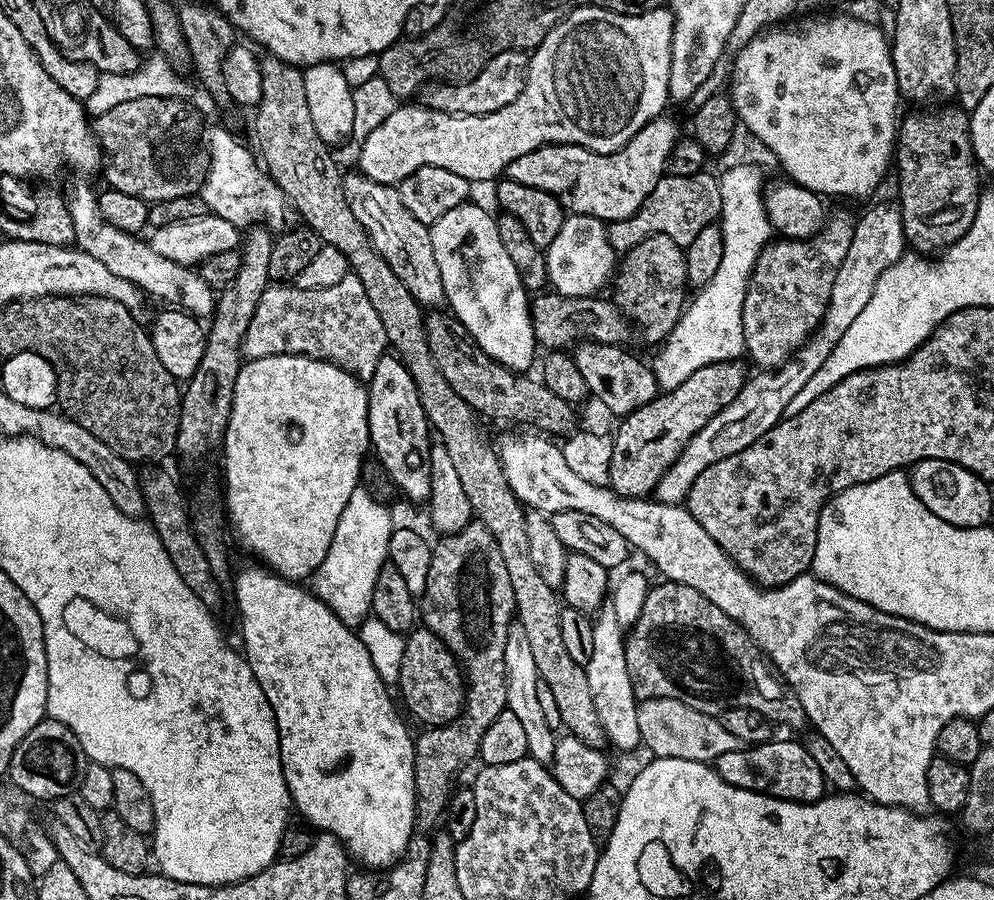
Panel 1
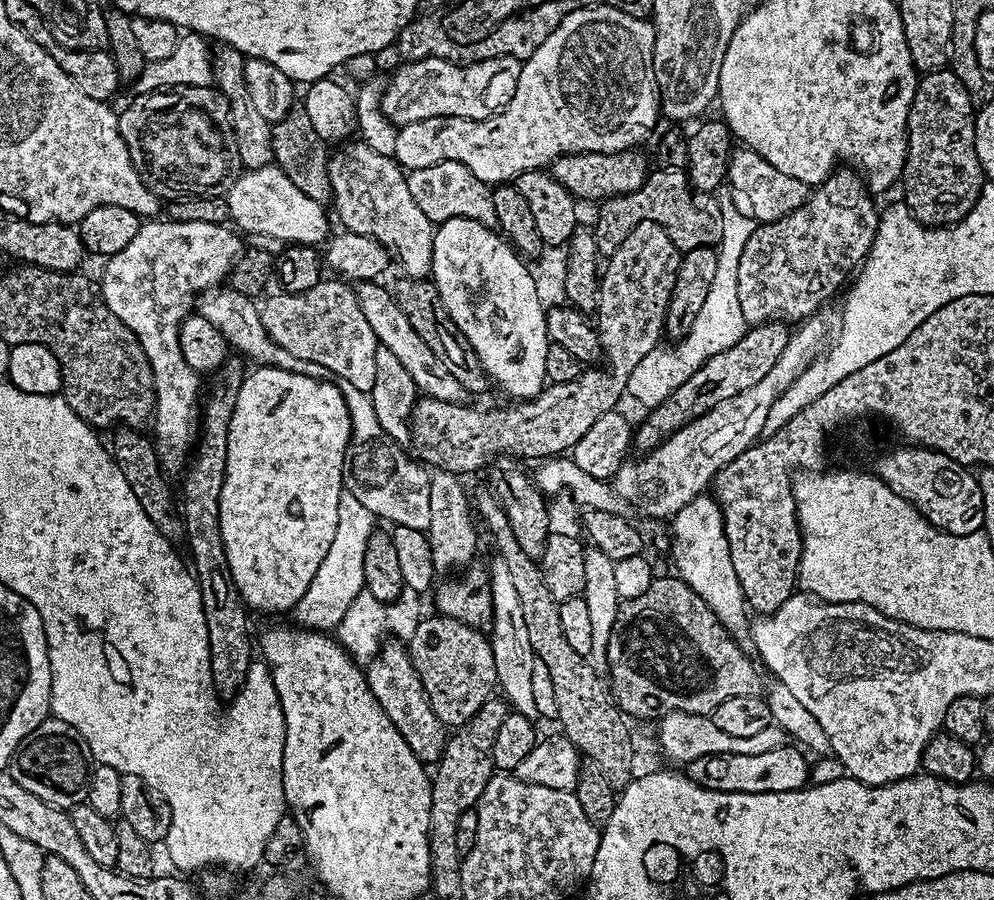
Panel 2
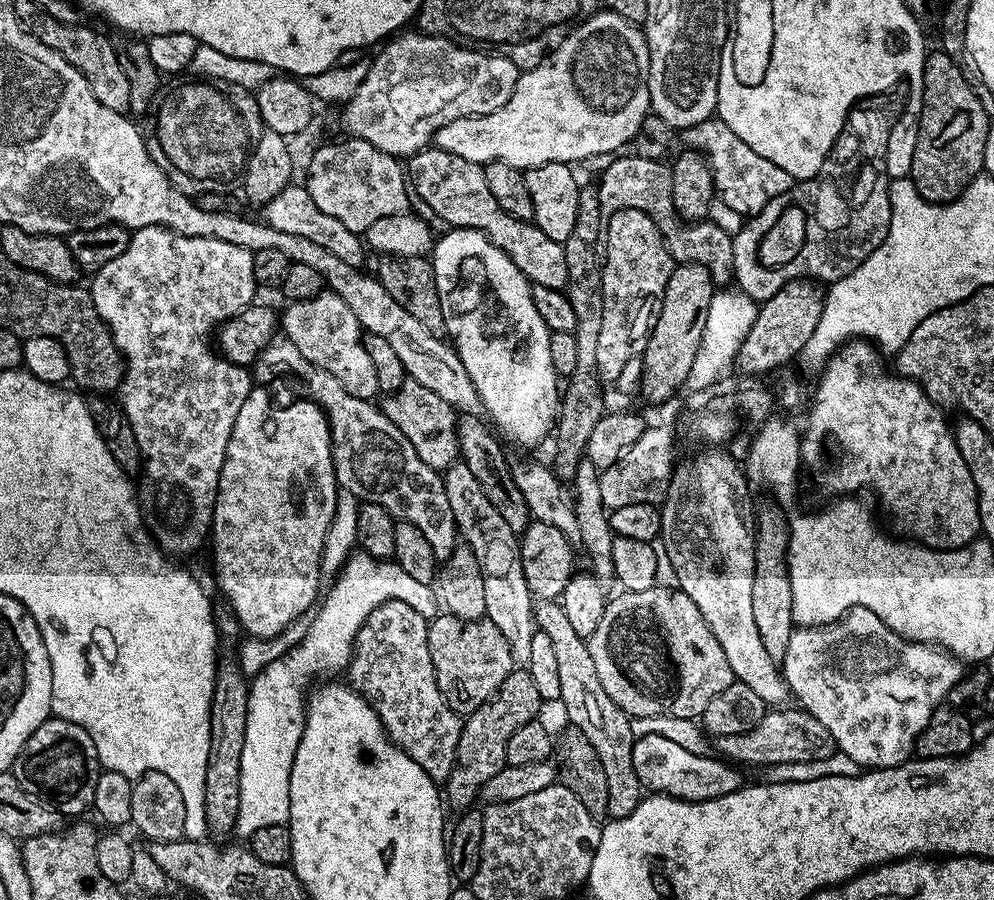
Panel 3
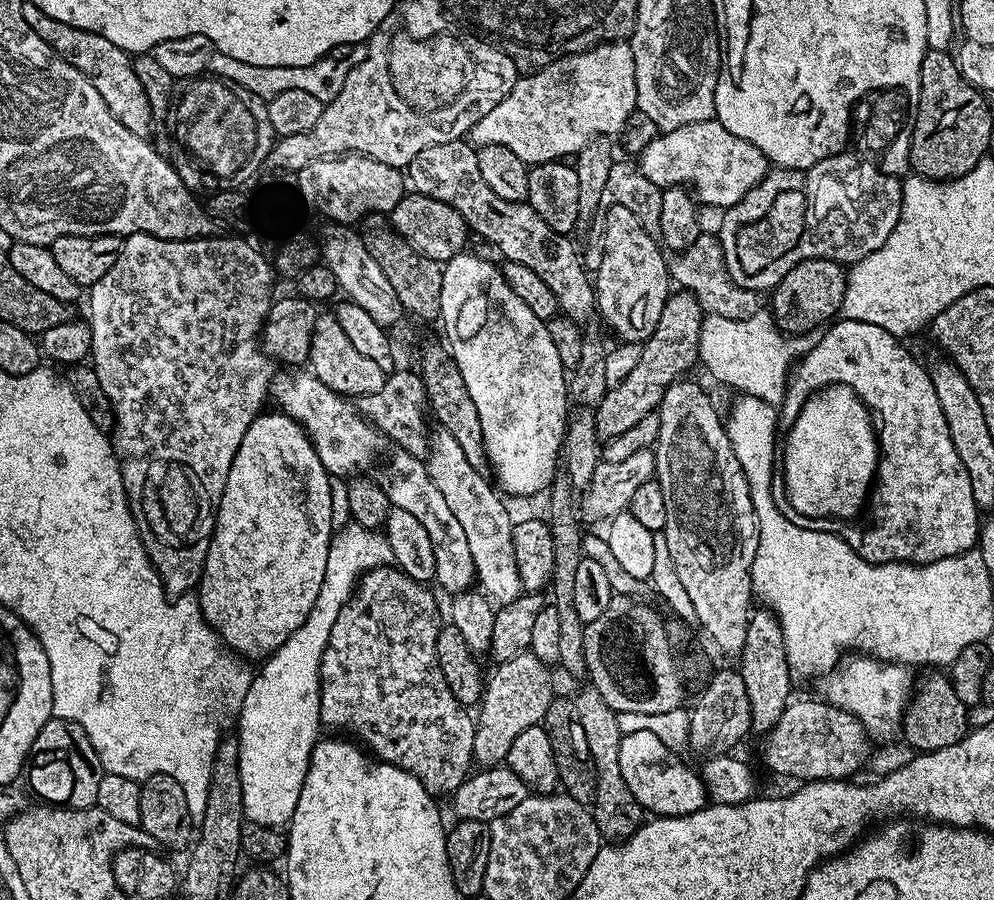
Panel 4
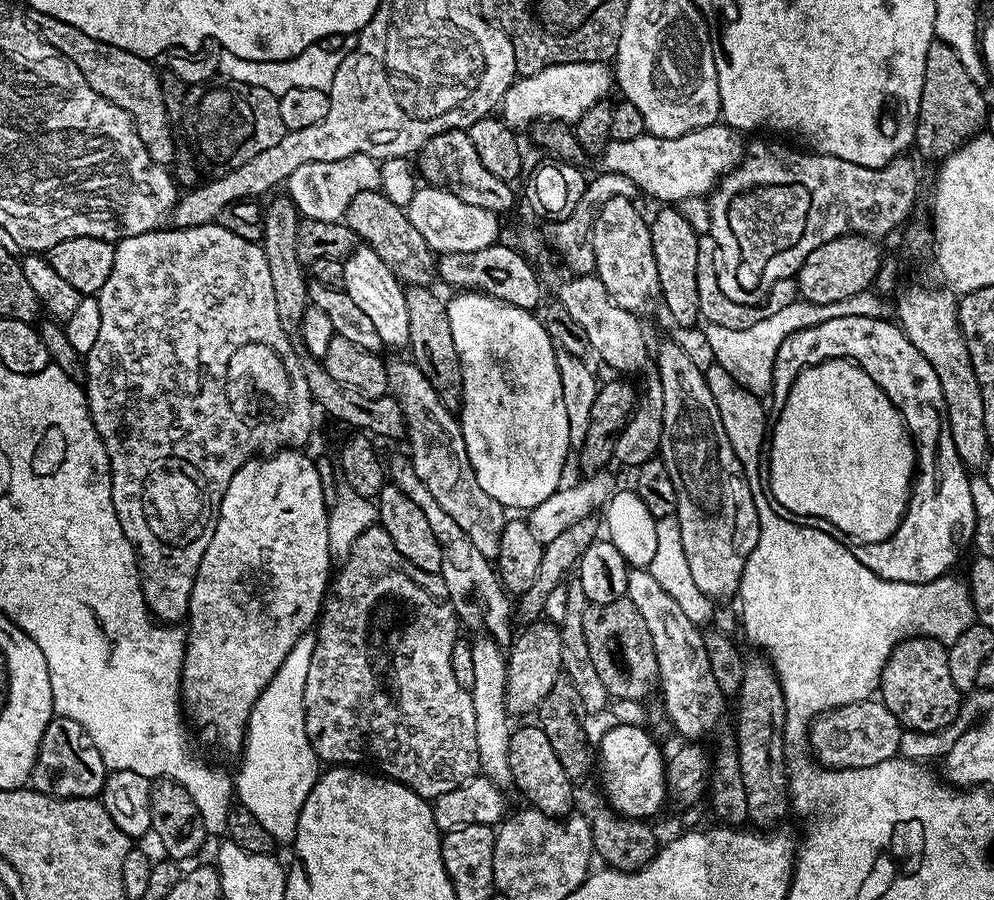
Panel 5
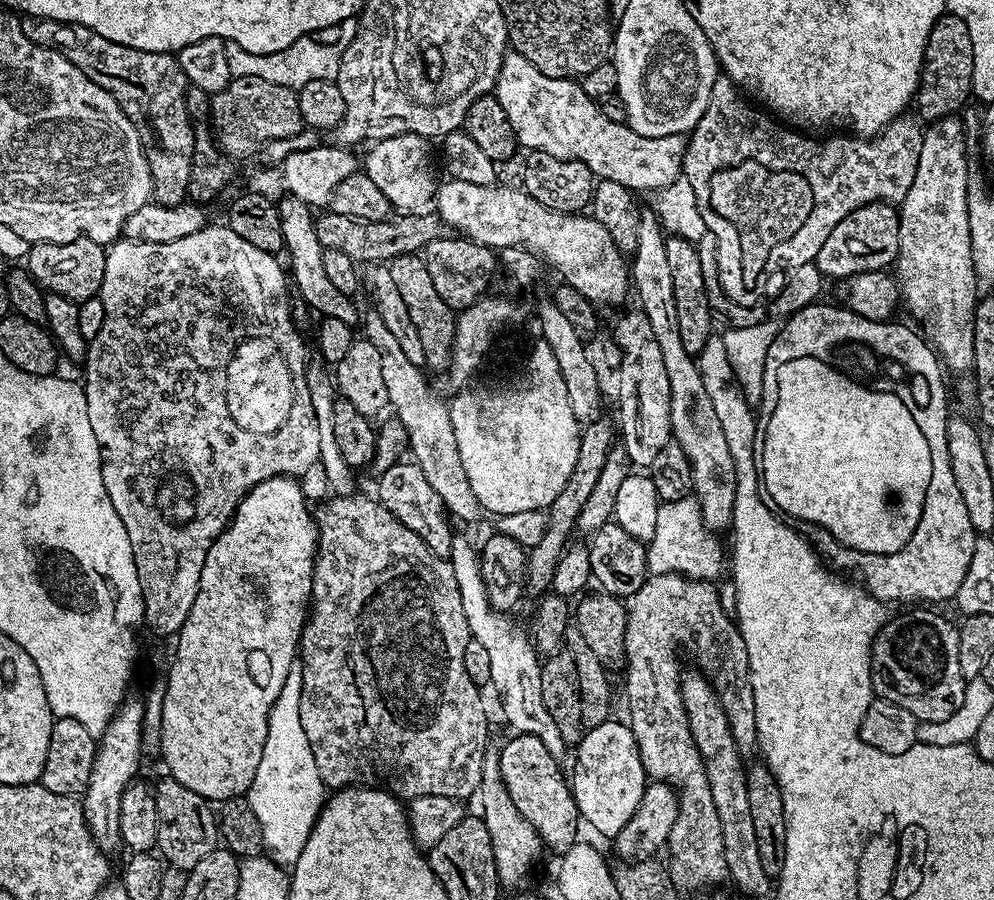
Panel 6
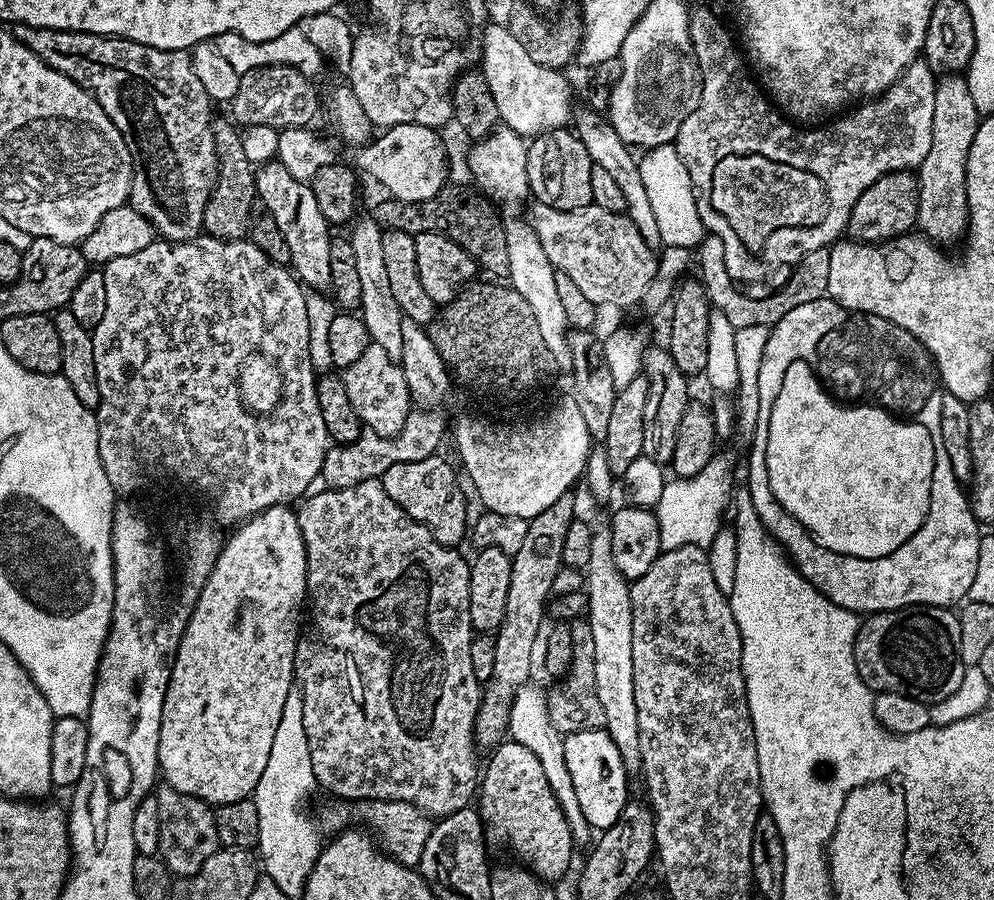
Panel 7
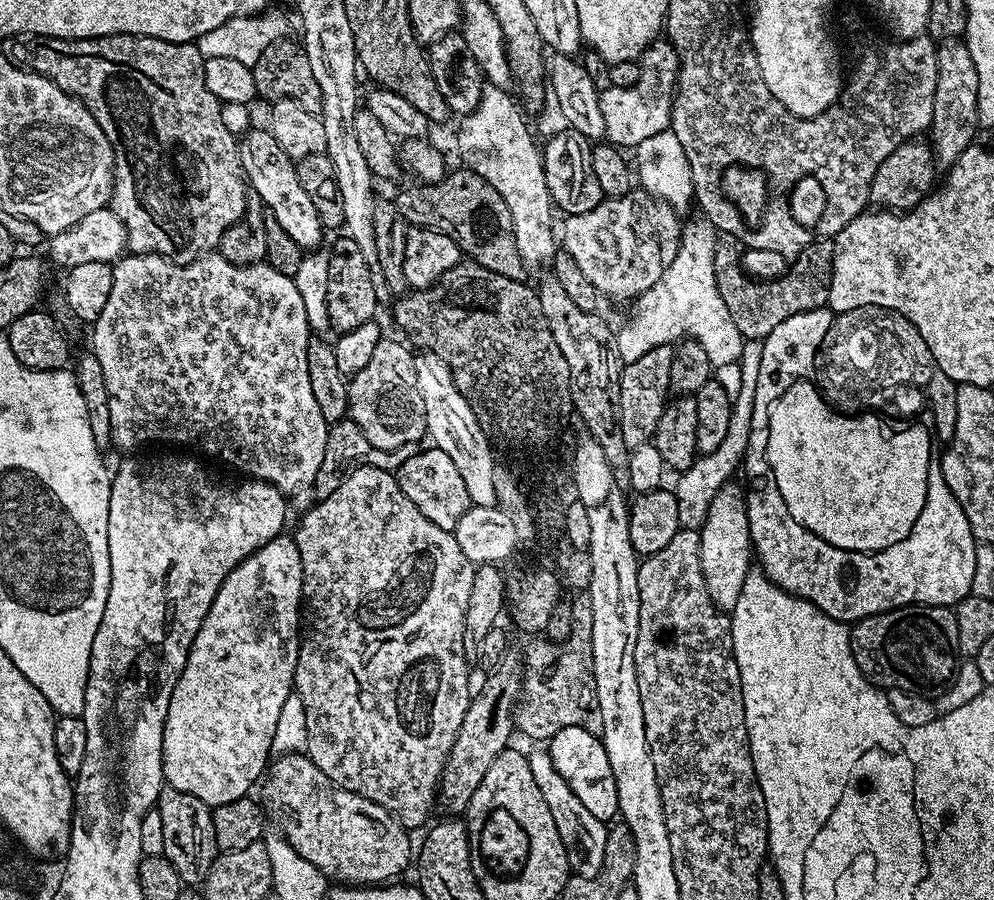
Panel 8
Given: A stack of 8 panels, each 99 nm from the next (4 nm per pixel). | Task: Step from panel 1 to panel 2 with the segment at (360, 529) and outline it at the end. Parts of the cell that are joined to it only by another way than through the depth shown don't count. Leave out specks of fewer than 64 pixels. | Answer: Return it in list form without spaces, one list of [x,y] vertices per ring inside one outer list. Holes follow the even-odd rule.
[[[341,492],[338,498],[338,530],[334,530],[334,542],[330,542],[330,550],[326,550],[326,558],[322,558],[322,566],[318,566],[318,574],[314,574],[314,582],[310,582],[310,590],[302,594],[300,603],[294,609],[295,623],[305,630],[313,630],[325,634],[331,633],[339,626],[346,610],[350,610],[350,602],[365,591],[364,563],[366,550],[374,531],[374,517],[354,494]]]

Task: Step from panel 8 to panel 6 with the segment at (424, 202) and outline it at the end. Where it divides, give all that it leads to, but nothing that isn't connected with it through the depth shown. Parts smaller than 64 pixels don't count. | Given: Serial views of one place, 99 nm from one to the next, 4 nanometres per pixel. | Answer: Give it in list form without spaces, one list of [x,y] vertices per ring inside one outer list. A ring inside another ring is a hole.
[[[328,210],[325,211],[325,216],[315,217],[314,227],[318,242],[324,249],[342,250],[342,254],[347,254],[357,265],[365,266],[364,264],[371,265],[373,262],[390,262],[396,256],[419,253],[424,245],[445,235],[445,225],[435,215],[422,215],[424,214],[400,214],[395,218],[370,222],[366,218],[350,218],[346,214],[334,214]]]

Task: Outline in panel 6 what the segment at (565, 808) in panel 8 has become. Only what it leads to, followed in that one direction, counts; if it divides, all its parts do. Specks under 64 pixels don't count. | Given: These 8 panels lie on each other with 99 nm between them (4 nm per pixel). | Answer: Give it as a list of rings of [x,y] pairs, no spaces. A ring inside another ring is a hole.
[[[460,534],[453,535],[452,549],[447,559],[454,570],[454,578],[458,578],[458,594],[462,594],[462,611],[466,613],[468,635],[486,646],[486,654],[490,658],[491,687],[496,688],[500,695],[500,708],[513,728],[511,731],[538,738],[552,756],[563,757],[566,751],[564,739],[558,734],[558,726],[554,726],[554,718],[550,718],[550,710],[546,710],[546,702],[542,699],[541,657],[529,635],[525,631],[520,632],[519,626],[511,620],[513,617],[490,606],[490,598],[486,598],[486,582],[482,582],[477,545],[472,545]]]

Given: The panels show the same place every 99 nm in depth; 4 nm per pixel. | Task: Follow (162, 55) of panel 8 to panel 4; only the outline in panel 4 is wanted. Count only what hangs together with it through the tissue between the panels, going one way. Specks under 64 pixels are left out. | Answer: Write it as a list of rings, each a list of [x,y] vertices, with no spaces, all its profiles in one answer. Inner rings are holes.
[[[31,2],[24,3],[22,14],[34,34],[38,34],[38,38],[42,38],[42,42],[46,42],[46,46],[50,46],[63,60],[70,62],[70,66],[74,66],[74,70],[83,74],[90,86],[94,86],[94,90],[102,94],[102,102],[106,102],[110,114],[119,118],[126,130],[130,130],[135,136],[143,137],[151,133],[150,102],[147,101],[146,92],[135,73],[133,57],[129,53],[114,46],[114,42],[102,38],[102,34],[94,34],[90,30],[82,30],[66,22],[58,22],[58,18],[50,18],[50,14],[46,14]]]

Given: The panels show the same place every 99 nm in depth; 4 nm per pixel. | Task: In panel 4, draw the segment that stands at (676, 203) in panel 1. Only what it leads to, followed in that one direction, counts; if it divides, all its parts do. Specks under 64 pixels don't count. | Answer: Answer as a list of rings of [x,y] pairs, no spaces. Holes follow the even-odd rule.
[[[701,234],[693,244],[688,245],[670,260],[670,276],[676,280],[681,289],[692,292],[698,302],[710,316],[721,316],[730,321],[746,321],[754,314],[758,314],[765,307],[766,300],[761,293],[738,286],[730,278],[728,268],[724,264],[724,245],[719,235]]]

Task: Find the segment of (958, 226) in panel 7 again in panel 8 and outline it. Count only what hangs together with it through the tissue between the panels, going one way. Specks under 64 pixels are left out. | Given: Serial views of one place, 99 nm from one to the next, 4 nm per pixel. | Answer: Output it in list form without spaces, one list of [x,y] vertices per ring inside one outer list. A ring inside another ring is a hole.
[[[950,40],[936,49],[938,78],[934,86],[934,114],[930,129],[930,143],[940,166],[950,166],[977,139],[978,118],[978,69],[970,58],[967,43]],[[932,136],[932,137],[931,137]]]

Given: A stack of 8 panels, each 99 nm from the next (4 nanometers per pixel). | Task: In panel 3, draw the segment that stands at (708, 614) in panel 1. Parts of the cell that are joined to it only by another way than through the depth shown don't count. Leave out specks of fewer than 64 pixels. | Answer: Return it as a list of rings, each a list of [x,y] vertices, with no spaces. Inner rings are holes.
[[[655,586],[641,592],[624,590],[620,594],[605,603],[598,630],[587,637],[590,658],[594,658],[602,690],[606,690],[606,694],[610,694],[614,703],[630,718],[673,716],[696,720],[703,717],[706,706],[710,706],[710,698],[722,694],[726,686],[733,684],[734,677],[722,645],[718,638],[714,638],[714,630],[710,630],[706,618],[702,618],[702,610],[690,602],[685,592],[671,588]]]

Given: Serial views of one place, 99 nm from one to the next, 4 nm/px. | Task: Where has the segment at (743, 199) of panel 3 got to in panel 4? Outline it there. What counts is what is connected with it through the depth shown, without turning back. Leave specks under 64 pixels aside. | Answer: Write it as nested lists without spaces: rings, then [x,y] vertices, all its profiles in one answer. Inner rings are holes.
[[[715,118],[661,132],[646,150],[638,153],[638,167],[661,189],[691,186],[700,204],[725,210],[731,210],[750,189],[760,185],[770,171],[769,162],[758,146],[738,138],[738,134],[730,134]]]

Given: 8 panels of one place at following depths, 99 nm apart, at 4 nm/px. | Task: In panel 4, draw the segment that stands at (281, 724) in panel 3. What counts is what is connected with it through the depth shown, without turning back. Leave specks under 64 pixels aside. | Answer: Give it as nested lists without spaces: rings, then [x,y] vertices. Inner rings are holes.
[[[355,522],[333,531],[326,554],[326,574],[322,574],[322,587],[318,590],[314,610],[310,610],[306,622],[259,665],[250,690],[244,692],[244,701],[238,706],[239,770],[245,819],[277,830],[291,823],[313,747],[322,730],[320,663],[330,630],[334,630],[334,622],[338,622],[338,614],[342,614],[342,606],[352,597],[361,576],[392,563],[390,542],[383,531]]]

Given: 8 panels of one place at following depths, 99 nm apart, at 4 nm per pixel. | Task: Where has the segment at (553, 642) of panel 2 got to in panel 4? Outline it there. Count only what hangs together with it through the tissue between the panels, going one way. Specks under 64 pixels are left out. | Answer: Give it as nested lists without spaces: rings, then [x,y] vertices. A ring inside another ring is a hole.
[[[585,688],[585,692],[575,693],[574,699],[578,706],[582,730],[586,730],[586,746],[590,746],[590,754],[596,767],[596,799],[592,801],[590,811],[605,841],[629,840],[645,824],[646,813],[638,798],[630,794],[630,786],[626,786],[626,778],[622,778],[622,766],[618,766],[621,732],[617,713],[610,706],[606,706],[596,688]]]

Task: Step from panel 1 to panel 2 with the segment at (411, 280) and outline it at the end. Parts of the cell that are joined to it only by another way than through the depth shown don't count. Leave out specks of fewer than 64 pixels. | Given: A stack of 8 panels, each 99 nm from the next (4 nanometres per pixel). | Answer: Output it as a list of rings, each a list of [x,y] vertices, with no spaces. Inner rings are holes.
[[[348,142],[337,147],[328,157],[328,174],[332,187],[331,203],[336,204],[336,212],[340,215],[341,222],[344,223],[341,225],[347,231],[374,238],[379,244],[383,244],[385,248],[391,250],[395,259],[396,256],[400,259],[400,264],[404,267],[403,275],[405,277],[413,280],[425,279],[432,270],[434,225],[430,218],[426,218],[426,214],[422,214],[418,202],[414,202],[414,197],[410,194],[405,169],[401,168],[393,157],[378,154],[378,151],[372,150],[366,143],[352,143]]]

